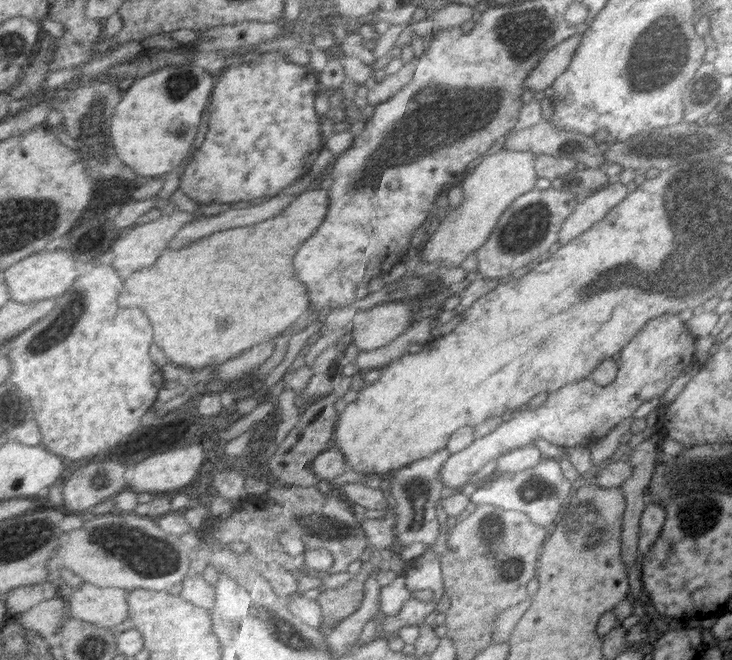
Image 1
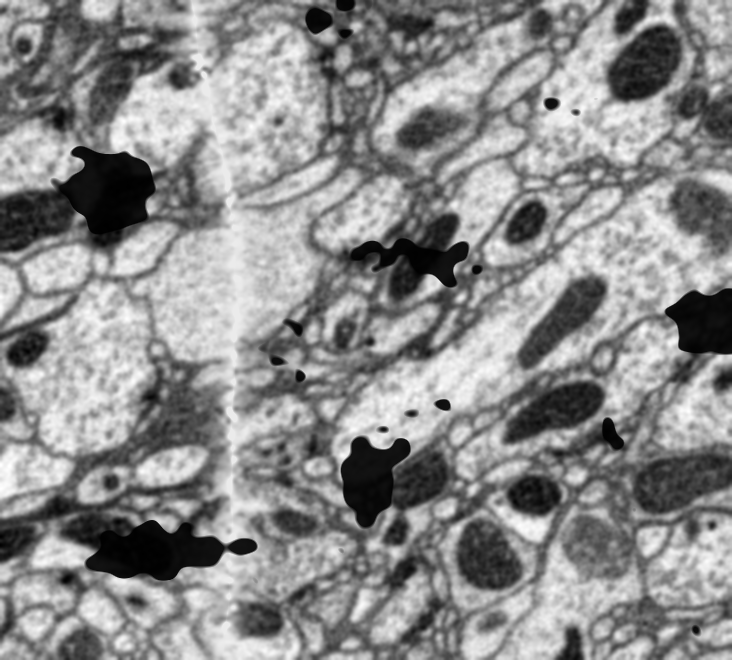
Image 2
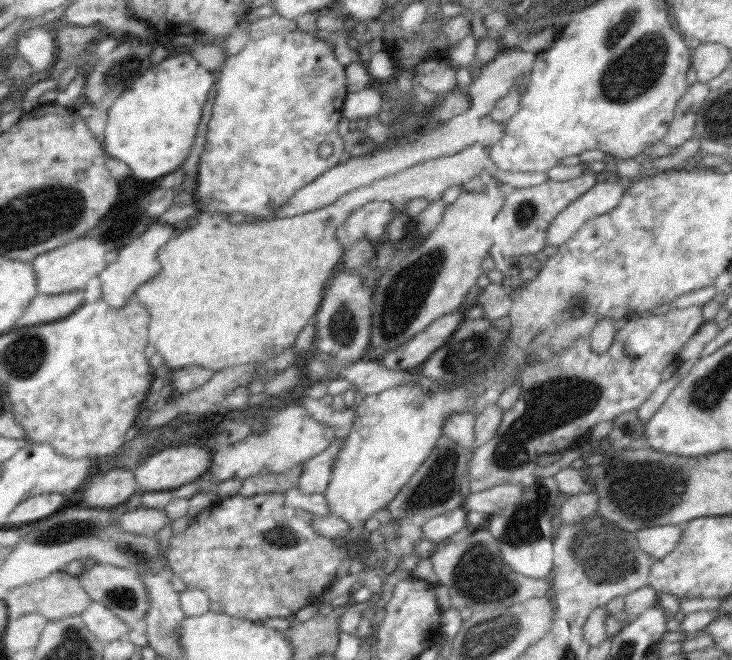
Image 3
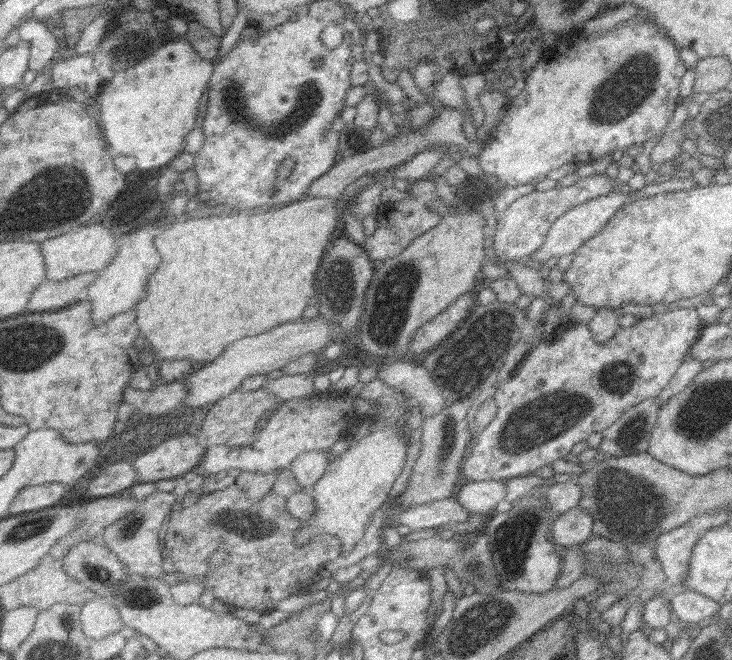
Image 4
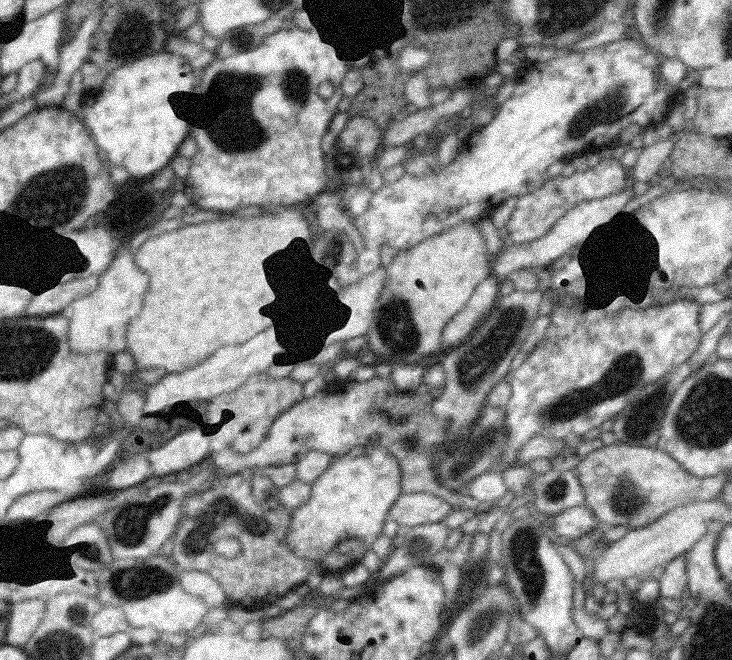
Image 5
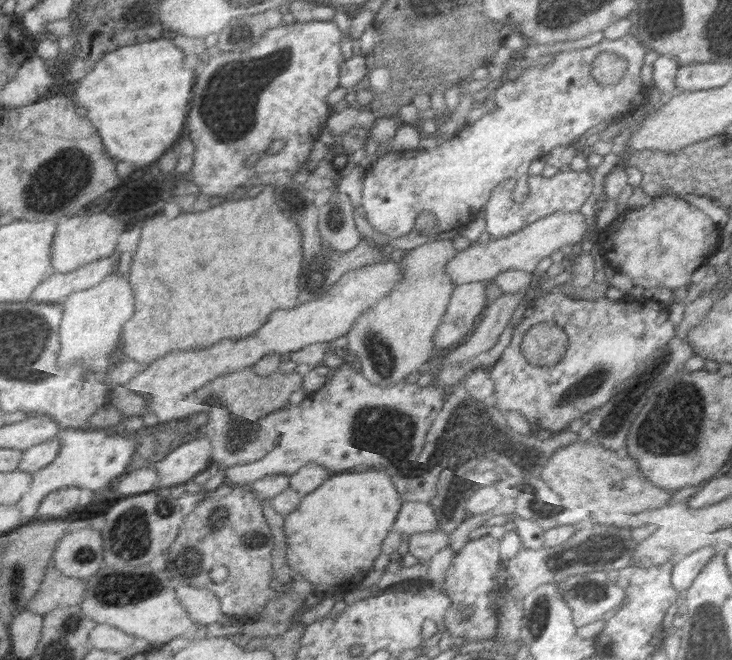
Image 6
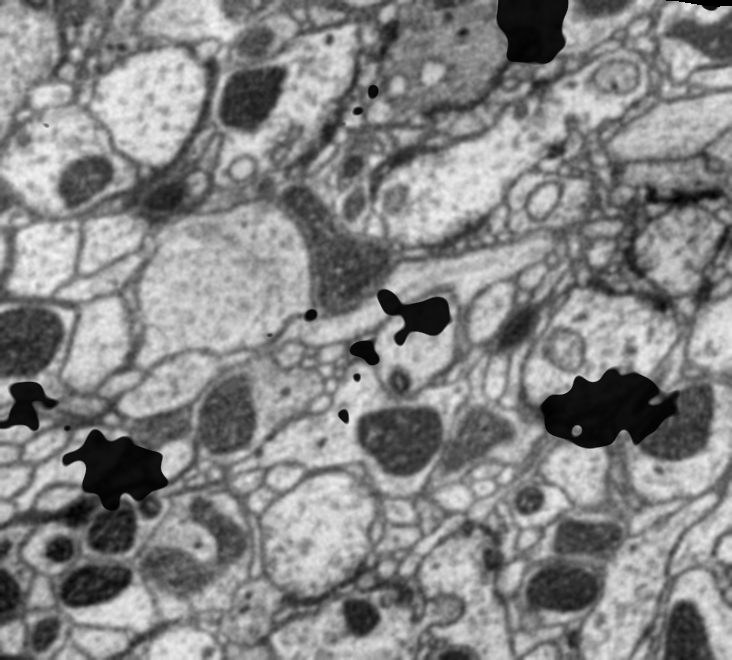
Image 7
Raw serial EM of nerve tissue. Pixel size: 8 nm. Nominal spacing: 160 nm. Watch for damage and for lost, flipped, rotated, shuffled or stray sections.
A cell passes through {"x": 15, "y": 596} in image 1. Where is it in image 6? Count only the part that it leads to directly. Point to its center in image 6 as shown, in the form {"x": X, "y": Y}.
{"x": 58, "y": 590}

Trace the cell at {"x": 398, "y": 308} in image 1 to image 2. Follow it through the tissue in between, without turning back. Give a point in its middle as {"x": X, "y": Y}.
{"x": 385, "y": 336}

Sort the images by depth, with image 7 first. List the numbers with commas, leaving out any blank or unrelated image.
7, 6, 5, 4, 3, 2, 1

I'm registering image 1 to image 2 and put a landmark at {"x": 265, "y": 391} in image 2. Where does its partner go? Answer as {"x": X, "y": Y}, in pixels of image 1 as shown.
{"x": 264, "y": 408}

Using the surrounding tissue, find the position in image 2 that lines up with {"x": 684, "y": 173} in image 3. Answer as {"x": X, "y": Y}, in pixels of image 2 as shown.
{"x": 687, "y": 176}

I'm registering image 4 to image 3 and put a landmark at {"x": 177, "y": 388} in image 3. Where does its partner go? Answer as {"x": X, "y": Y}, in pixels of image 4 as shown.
{"x": 174, "y": 378}

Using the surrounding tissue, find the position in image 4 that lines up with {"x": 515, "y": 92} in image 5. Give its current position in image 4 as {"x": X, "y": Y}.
{"x": 526, "y": 85}

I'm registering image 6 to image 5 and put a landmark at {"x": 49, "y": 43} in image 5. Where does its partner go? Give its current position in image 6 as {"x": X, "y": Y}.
{"x": 46, "y": 33}

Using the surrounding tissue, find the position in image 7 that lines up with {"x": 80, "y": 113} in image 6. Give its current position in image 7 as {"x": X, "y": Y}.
{"x": 94, "y": 116}

